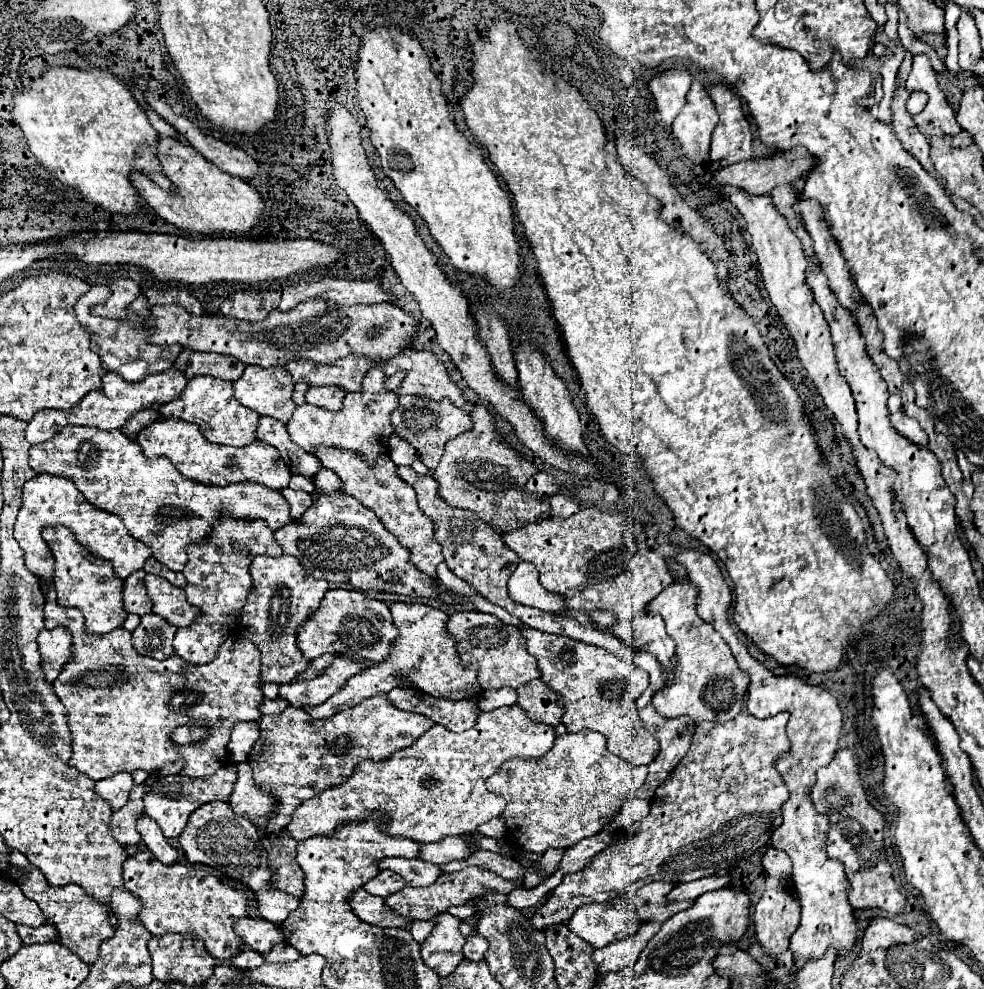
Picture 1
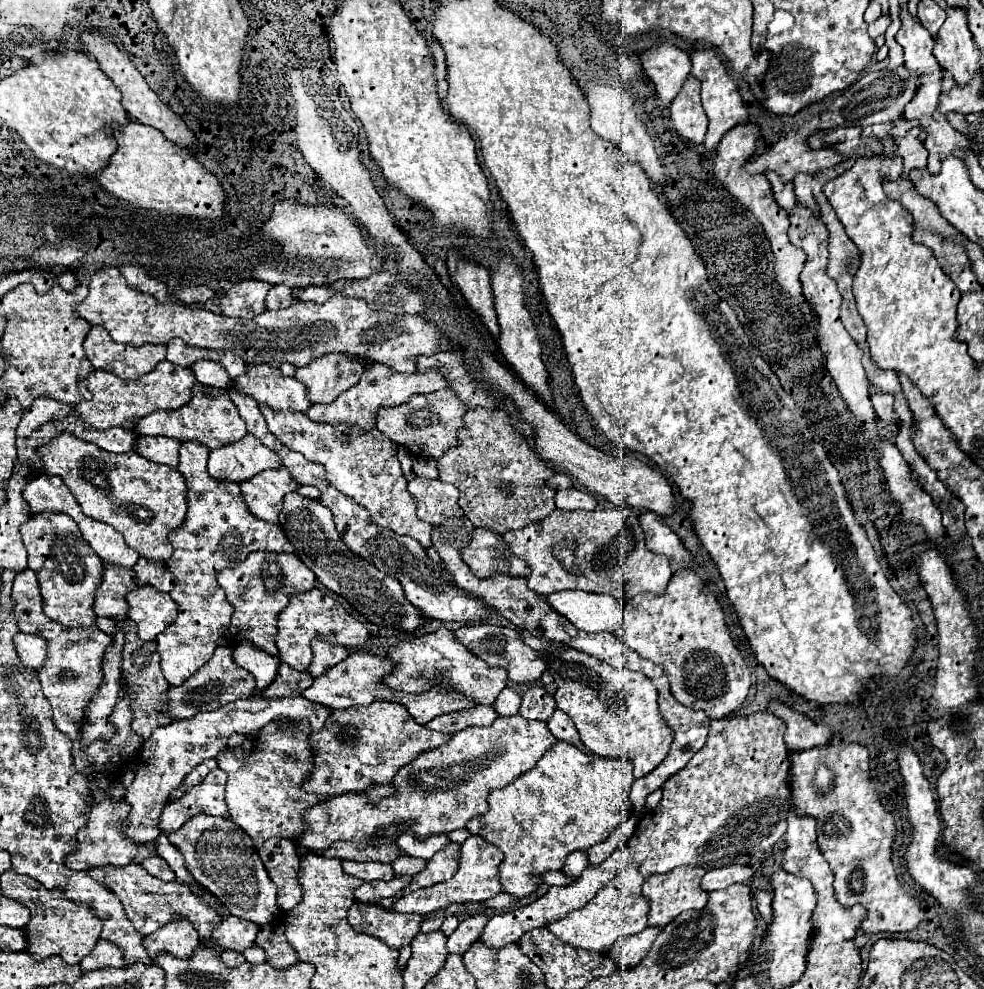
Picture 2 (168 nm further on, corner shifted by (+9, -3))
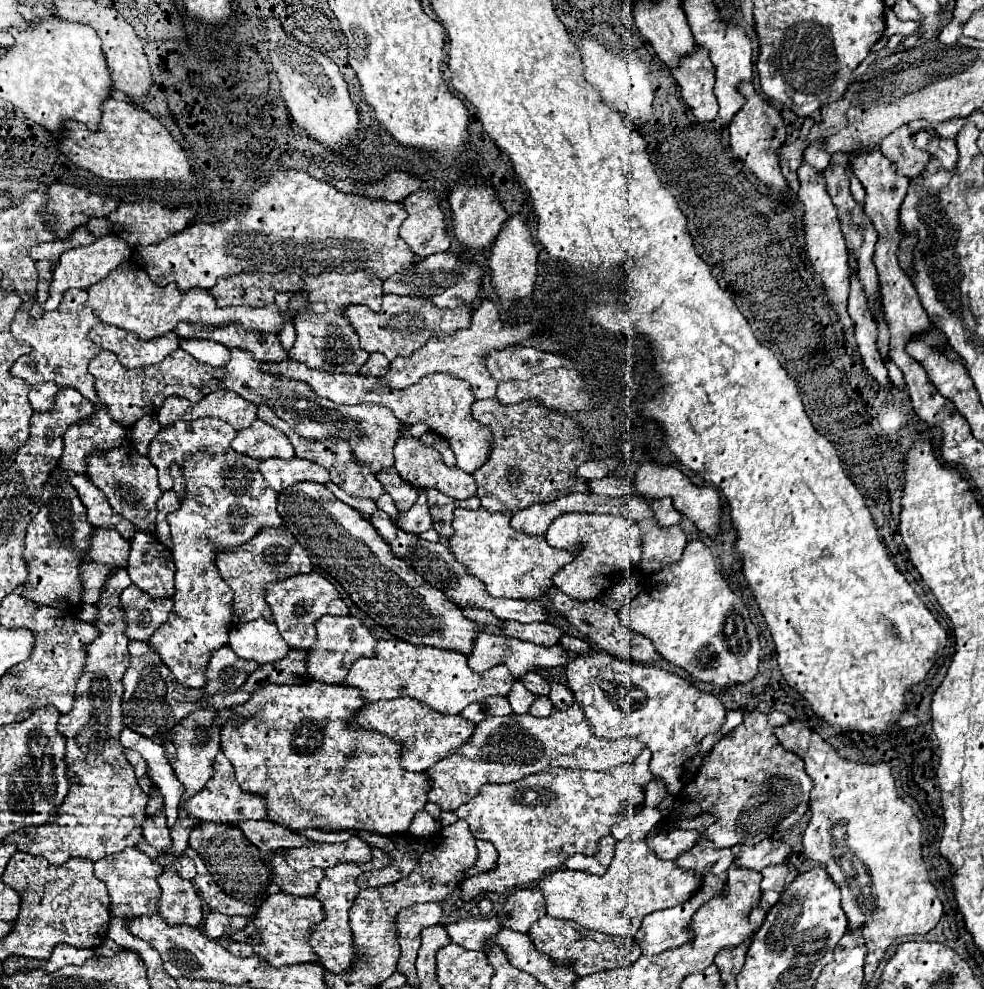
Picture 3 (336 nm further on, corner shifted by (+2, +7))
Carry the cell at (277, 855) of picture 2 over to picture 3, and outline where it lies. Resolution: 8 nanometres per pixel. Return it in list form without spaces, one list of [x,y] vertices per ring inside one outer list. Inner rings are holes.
[[[278,849],[270,857],[270,871],[272,871],[272,883],[282,891],[290,895],[300,895],[300,897],[310,897],[316,893],[318,883],[324,877],[322,869],[310,869],[304,873],[294,873],[294,869],[286,863],[286,857],[282,855],[284,851]]]

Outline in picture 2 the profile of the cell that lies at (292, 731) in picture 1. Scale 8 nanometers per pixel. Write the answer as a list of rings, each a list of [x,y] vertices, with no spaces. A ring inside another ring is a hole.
[[[373,701],[369,707],[351,707],[333,711],[321,731],[311,733],[311,747],[315,747],[315,769],[303,791],[315,795],[343,795],[347,791],[363,791],[371,783],[391,783],[395,773],[417,759],[423,751],[431,751],[447,743],[451,735],[431,731],[411,719],[407,709],[399,703]]]

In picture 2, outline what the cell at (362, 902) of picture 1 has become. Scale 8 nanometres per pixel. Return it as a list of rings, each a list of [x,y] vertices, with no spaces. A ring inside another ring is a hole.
[[[355,901],[349,909],[349,923],[355,931],[377,937],[385,945],[393,949],[401,949],[413,941],[413,937],[419,933],[423,915],[403,915],[403,913],[391,913],[383,907],[365,905]]]

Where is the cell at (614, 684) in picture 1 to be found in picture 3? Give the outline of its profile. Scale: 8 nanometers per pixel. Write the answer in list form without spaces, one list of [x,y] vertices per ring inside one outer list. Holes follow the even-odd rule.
[[[598,649],[572,657],[566,665],[566,679],[576,703],[586,713],[592,733],[600,739],[636,737],[644,743],[652,751],[652,775],[662,777],[672,795],[682,789],[682,761],[694,755],[702,737],[714,733],[726,715],[716,695],[690,685],[684,677],[660,667],[626,663]]]

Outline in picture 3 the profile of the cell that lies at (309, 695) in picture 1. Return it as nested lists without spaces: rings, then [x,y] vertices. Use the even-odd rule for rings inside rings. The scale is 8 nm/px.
[[[402,639],[378,641],[372,657],[360,657],[348,669],[342,685],[360,689],[364,701],[396,699],[402,695],[414,697],[422,705],[438,713],[456,715],[474,701],[482,701],[488,695],[508,695],[514,679],[504,665],[496,665],[486,673],[474,673],[466,665],[466,657],[456,651],[444,651],[436,647],[416,647]]]

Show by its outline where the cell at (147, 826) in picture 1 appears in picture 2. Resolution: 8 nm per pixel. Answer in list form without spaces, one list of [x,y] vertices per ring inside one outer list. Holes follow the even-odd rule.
[[[157,857],[157,859],[145,859],[143,867],[149,871],[149,875],[159,877],[161,881],[175,881],[175,873],[171,871],[171,867],[161,857]]]

